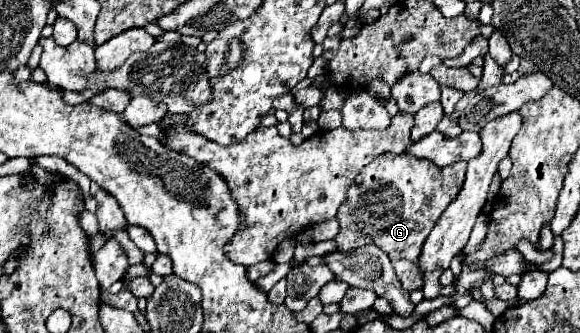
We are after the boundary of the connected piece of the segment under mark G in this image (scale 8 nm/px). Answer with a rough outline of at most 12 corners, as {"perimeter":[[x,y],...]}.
{"perimeter":[[375,158],[337,212],[335,250],[375,244],[403,288],[467,162]]}

